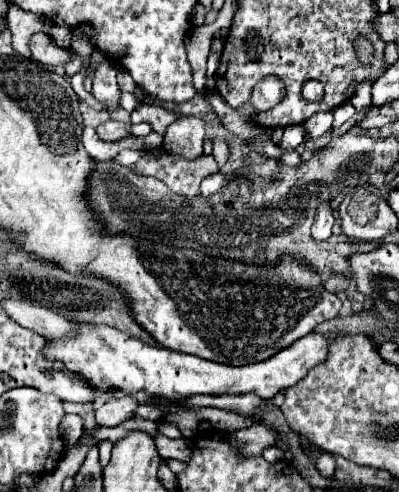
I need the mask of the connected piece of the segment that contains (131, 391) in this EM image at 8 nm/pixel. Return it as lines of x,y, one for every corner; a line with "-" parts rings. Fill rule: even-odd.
78,323
78,331
70,337
62,337
62,339
46,339
46,347
42,349
42,355
46,355
46,359
54,359
54,361
62,361
68,371
72,371
74,375
78,375
84,383
88,383
88,387
94,387
98,391
108,391
108,389
116,389
122,391
130,397
134,397
138,403
148,403
152,399
168,399
168,401
180,401
198,393
208,393
208,395
226,395
226,393
256,393
260,397
274,397
278,391
292,387
294,383
298,383
310,369
314,369
318,363
326,361
328,355
328,347
332,341
344,337
344,333
310,333
302,339
298,339
296,343
292,343
290,347
286,347
284,351
276,353
274,357
266,359
264,363
252,363
246,367
226,367
220,363
210,363
204,359
198,359
194,355
182,355
178,351
170,351
164,347
152,347
140,339
134,339
122,331
110,329
108,325
94,325
94,323

